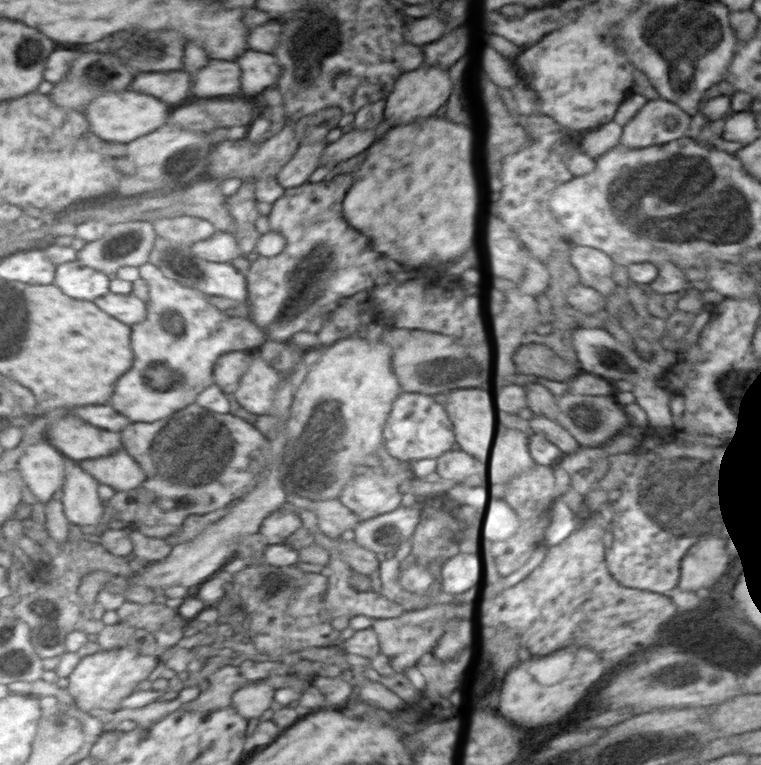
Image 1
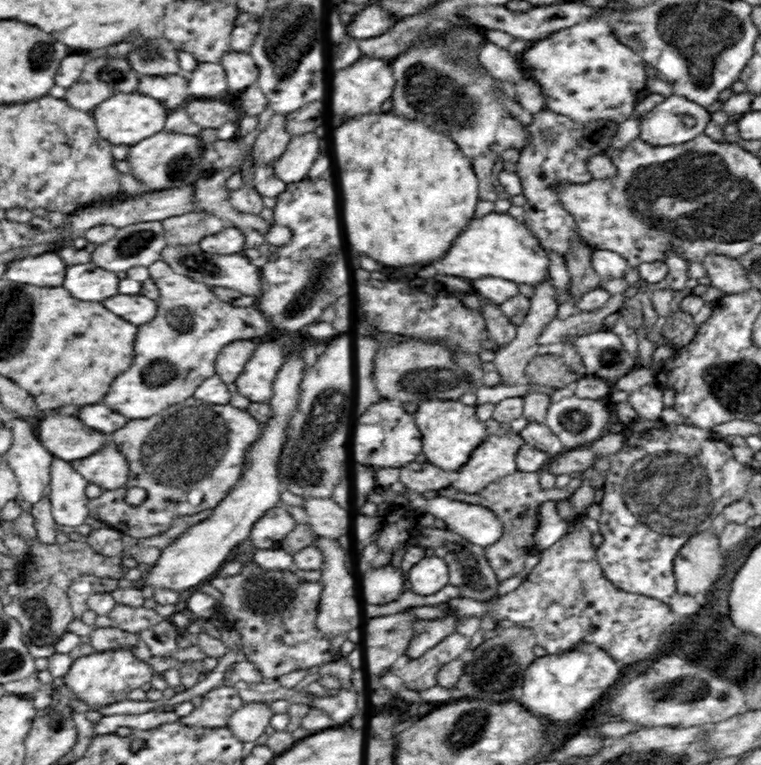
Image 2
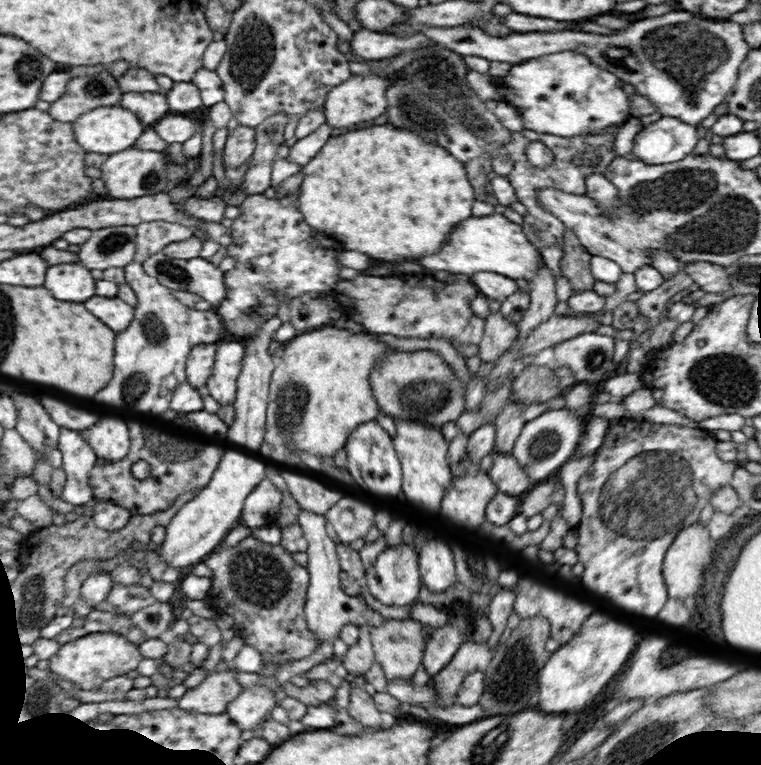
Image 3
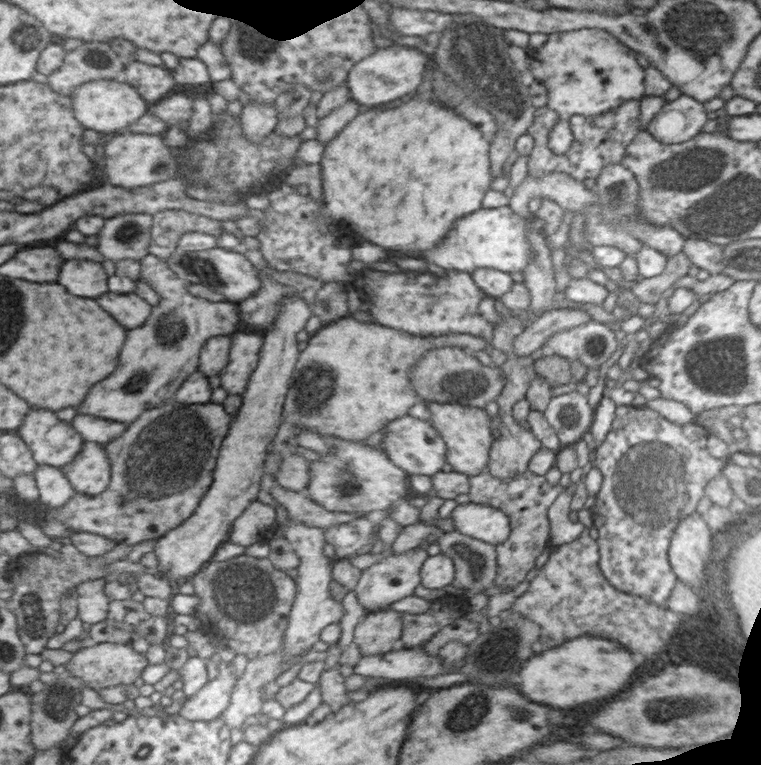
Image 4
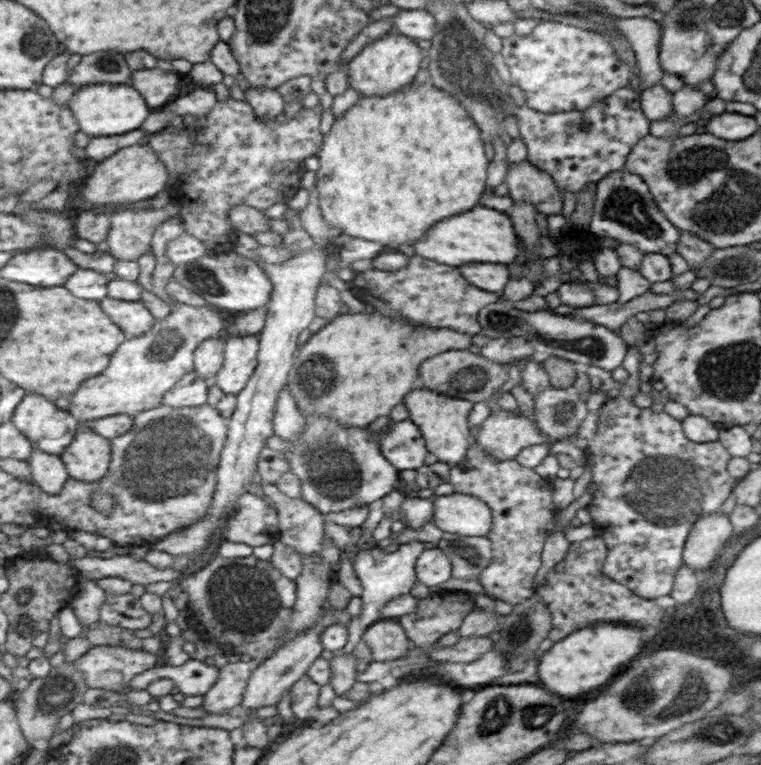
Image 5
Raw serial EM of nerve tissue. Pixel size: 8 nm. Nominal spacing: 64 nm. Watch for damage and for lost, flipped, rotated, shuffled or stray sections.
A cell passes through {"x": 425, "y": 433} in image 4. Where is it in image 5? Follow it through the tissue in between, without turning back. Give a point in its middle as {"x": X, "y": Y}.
{"x": 403, "y": 446}

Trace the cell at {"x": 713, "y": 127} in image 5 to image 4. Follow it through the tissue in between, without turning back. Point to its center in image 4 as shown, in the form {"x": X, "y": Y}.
{"x": 751, "y": 129}

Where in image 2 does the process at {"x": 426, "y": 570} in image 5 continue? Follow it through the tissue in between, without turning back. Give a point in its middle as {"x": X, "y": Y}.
{"x": 428, "y": 576}

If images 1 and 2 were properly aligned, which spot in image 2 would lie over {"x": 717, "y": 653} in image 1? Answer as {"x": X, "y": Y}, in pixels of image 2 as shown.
{"x": 723, "y": 666}

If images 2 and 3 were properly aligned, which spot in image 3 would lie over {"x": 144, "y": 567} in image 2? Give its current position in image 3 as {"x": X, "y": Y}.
{"x": 146, "y": 545}

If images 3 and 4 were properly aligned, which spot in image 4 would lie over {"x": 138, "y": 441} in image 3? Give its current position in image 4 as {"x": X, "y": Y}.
{"x": 122, "y": 478}

